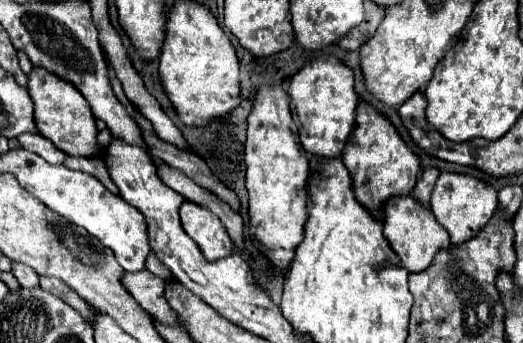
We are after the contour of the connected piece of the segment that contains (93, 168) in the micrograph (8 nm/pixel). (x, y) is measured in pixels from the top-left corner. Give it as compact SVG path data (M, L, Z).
M69 158L69 160L65 162L65 166L69 166L71 170L81 170L81 172L85 172L85 174L95 176L95 178L101 180L111 192L117 194L117 188L115 188L115 184L113 184L113 180L111 180L111 176L109 176L109 172L107 172L107 166L101 162L101 158Z

